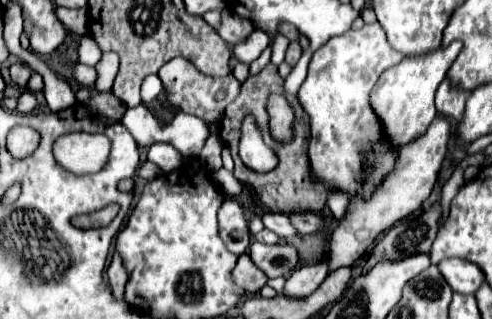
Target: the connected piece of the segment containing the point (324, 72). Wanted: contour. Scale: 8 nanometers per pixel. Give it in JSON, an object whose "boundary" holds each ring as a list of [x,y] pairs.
{"boundary":[[[379,23],[333,37],[311,57],[307,79],[299,89],[299,101],[311,119],[311,173],[329,189],[341,189],[349,197],[369,197],[395,165],[397,151],[383,139],[379,119],[369,105],[369,93],[379,75],[401,59],[403,55],[387,43]]]}

